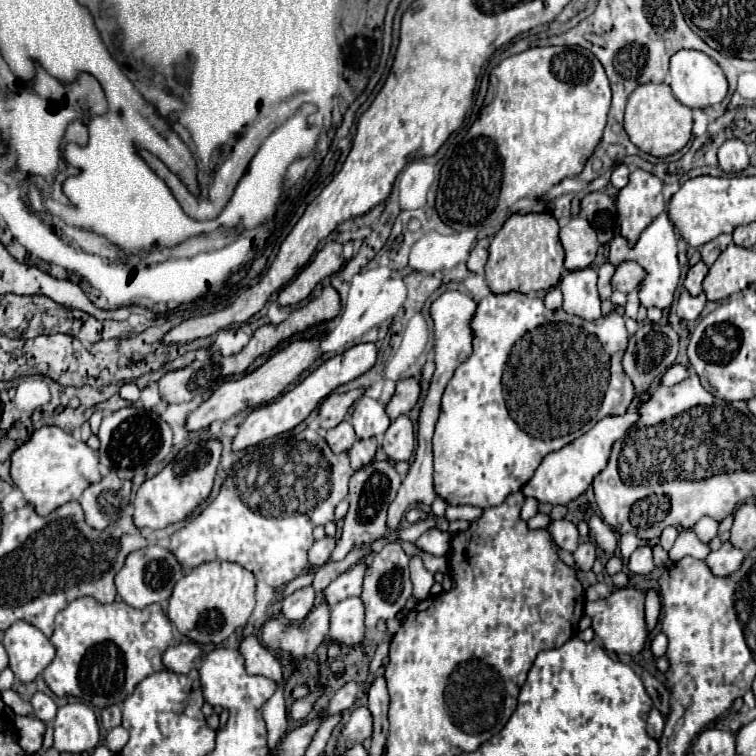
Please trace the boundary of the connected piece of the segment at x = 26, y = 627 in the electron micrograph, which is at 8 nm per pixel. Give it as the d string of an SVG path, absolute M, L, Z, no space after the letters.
M15 621L3 637L9 655L9 667L23 683L33 681L55 657L55 647L31 623Z

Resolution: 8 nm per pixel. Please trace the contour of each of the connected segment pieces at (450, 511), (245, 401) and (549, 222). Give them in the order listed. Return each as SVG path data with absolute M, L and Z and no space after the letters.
M449 505L443 517L445 517L447 521L457 521L457 519L465 519L465 521L473 523L473 521L477 521L477 519L481 517L481 513L483 513L483 509L479 509L479 507L471 507L471 505L465 506Z
M317 333L311 339L295 339L291 341L285 349L277 351L275 355L271 355L263 365L259 365L255 371L237 377L237 379L227 379L205 403L201 403L195 411L189 413L187 417L187 429L189 431L199 431L209 427L213 421L227 421L229 417L233 417L235 413L247 409L247 407L257 407L261 403L269 403L275 397L279 397L291 383L295 383L301 373L305 373L315 359L319 357L319 347L321 347L321 339L325 335Z
M527 213L511 215L489 247L489 261L485 267L485 277L489 289L497 295L517 291L545 291L559 283L563 273L563 245L559 241L559 225L551 213Z

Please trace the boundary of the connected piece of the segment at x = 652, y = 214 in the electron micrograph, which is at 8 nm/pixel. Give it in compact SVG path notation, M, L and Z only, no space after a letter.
M635 169L629 175L629 183L617 195L617 211L619 211L619 229L621 235L635 243L641 231L665 211L663 199L663 181L655 175Z

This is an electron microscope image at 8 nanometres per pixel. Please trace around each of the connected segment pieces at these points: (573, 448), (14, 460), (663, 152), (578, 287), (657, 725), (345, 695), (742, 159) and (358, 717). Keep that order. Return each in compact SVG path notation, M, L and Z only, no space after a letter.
M641 395L639 399L633 399L633 403L631 403L631 407L627 409L625 415L605 417L591 431L581 435L579 439L571 441L569 445L565 445L559 451L549 453L541 461L541 465L537 467L533 479L523 487L523 495L533 497L539 503L551 503L551 505L567 505L569 501L583 495L587 491L587 487L591 485L593 477L605 469L607 459L609 459L609 451L611 451L611 443L615 443L615 439L623 437L625 431L631 427L631 423L635 423L637 407L643 399L647 399L647 395Z
M43 425L11 453L11 479L37 515L49 515L67 501L77 501L89 483L101 479L97 453L81 439L55 425Z
M645 83L639 85L629 95L627 109L625 109L625 131L641 151L655 157L667 157L671 153L677 153L689 143L691 127L693 127L691 109L675 99L667 83L661 85Z
M591 267L567 273L559 289L563 291L563 311L593 321L601 317L601 299L597 293L597 271Z
M653 707L653 709L649 711L649 719L647 719L647 731L649 731L649 735L651 735L653 739L659 739L659 737L661 737L661 733L663 733L663 723L665 723L663 715Z
M349 681L345 683L331 699L329 707L327 707L327 713L329 715L335 715L335 713L341 713L343 709L351 709L355 703L357 703L357 693L359 693L359 683L357 681Z
M727 139L719 149L719 167L725 173L739 173L749 165L747 145L741 139Z
M363 705L355 707L351 711L349 721L341 729L341 735L337 739L337 751L345 751L351 743L357 743L357 741L363 741L363 739L371 737L371 733L373 733L371 711Z

